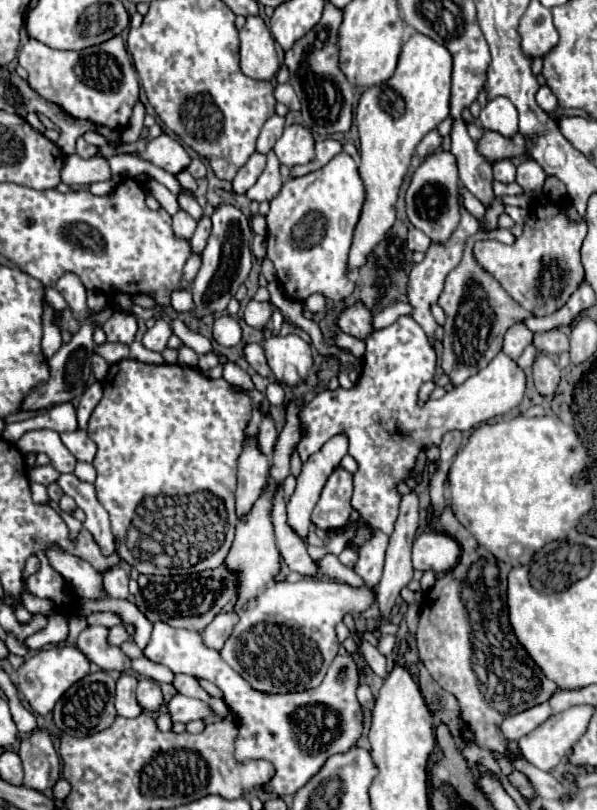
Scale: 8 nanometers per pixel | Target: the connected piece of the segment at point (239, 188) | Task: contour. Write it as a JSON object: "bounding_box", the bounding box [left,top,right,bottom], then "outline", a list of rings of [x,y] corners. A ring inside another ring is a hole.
{"bounding_box":[232,153,266,193],"outline":[[[254,153],[254,155],[248,159],[248,163],[236,173],[236,177],[234,177],[234,181],[232,181],[234,191],[236,191],[236,193],[246,193],[246,191],[256,183],[256,179],[262,175],[264,167],[266,167],[266,155]]]}

